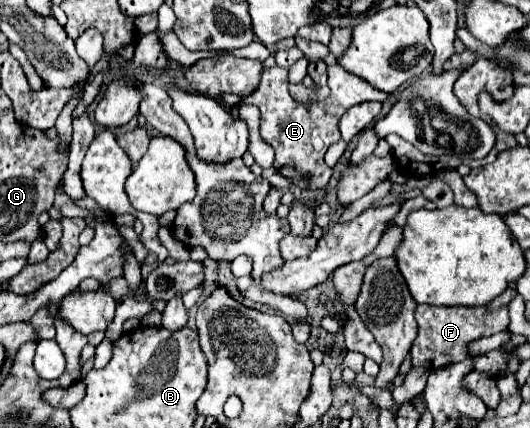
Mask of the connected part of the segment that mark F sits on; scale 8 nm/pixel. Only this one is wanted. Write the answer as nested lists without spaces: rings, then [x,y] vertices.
[[[418,305],[416,309],[416,319],[420,327],[420,335],[414,341],[414,361],[412,365],[416,367],[426,367],[426,369],[440,369],[446,363],[456,363],[468,357],[468,347],[474,339],[480,337],[490,337],[494,333],[506,331],[510,317],[508,317],[508,307],[500,309],[488,309],[486,305],[482,307],[428,307],[428,305]]]

